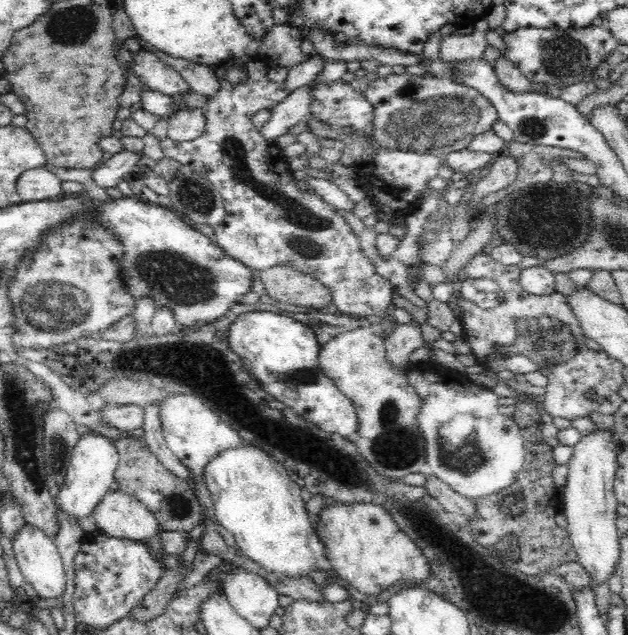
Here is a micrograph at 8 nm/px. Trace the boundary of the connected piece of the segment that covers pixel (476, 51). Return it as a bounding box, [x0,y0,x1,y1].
[439,21,488,63]

